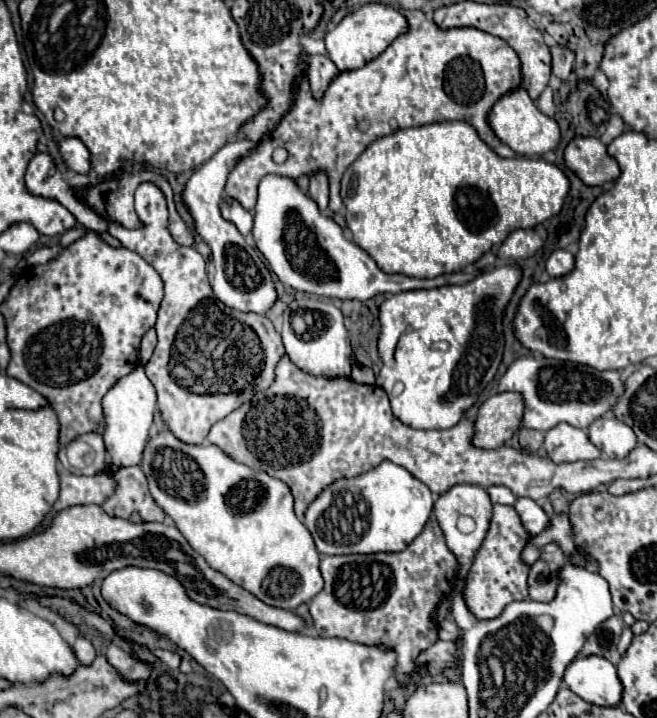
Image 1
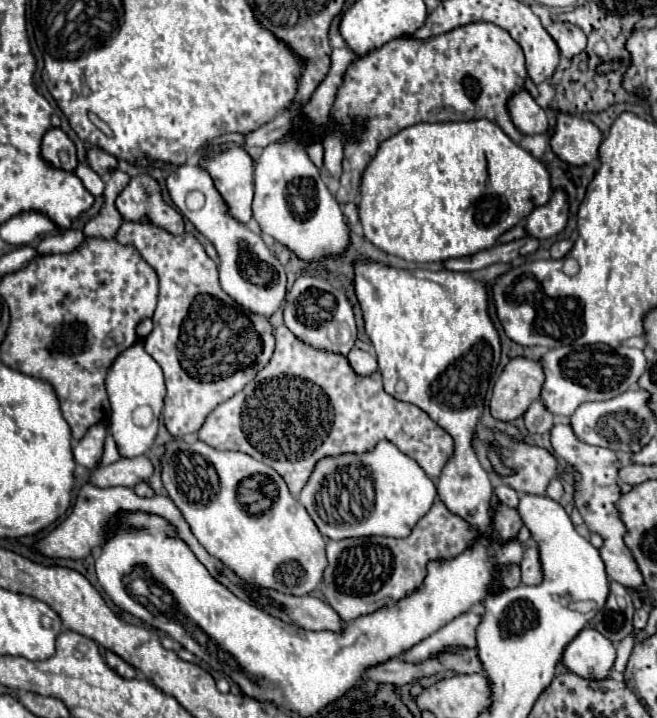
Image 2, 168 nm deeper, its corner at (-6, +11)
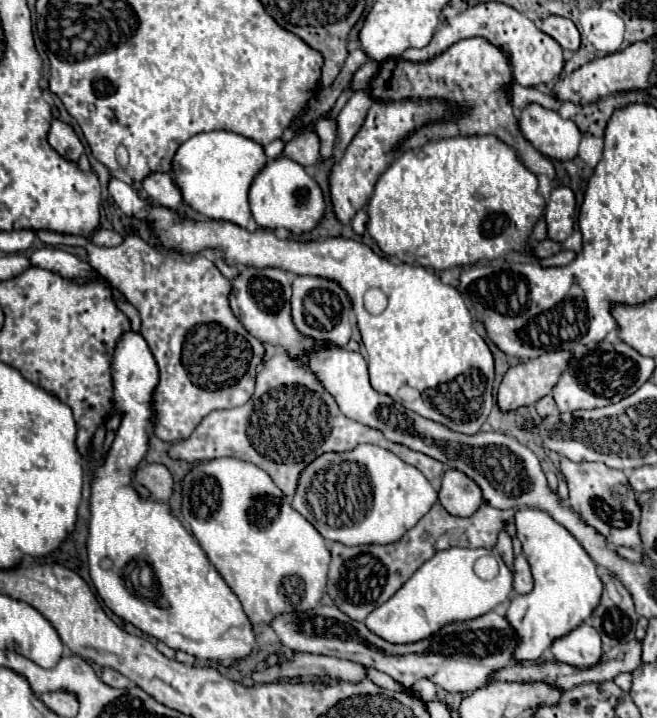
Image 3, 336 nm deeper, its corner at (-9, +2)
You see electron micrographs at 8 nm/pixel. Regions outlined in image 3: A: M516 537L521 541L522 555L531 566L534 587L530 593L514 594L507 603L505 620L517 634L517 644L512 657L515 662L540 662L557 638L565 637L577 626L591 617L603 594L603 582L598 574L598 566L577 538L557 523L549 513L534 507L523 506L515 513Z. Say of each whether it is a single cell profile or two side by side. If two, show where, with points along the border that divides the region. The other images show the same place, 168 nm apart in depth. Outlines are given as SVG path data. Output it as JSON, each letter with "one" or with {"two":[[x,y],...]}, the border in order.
{"A":"one"}

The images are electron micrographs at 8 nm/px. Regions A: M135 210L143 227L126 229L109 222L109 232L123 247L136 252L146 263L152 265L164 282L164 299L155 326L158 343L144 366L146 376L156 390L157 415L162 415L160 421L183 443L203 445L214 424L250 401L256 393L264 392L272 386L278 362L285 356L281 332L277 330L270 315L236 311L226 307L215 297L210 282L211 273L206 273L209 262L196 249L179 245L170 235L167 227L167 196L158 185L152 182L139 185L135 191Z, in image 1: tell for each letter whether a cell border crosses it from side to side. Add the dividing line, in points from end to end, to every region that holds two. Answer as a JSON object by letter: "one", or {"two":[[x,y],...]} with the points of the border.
{"A":"one"}

